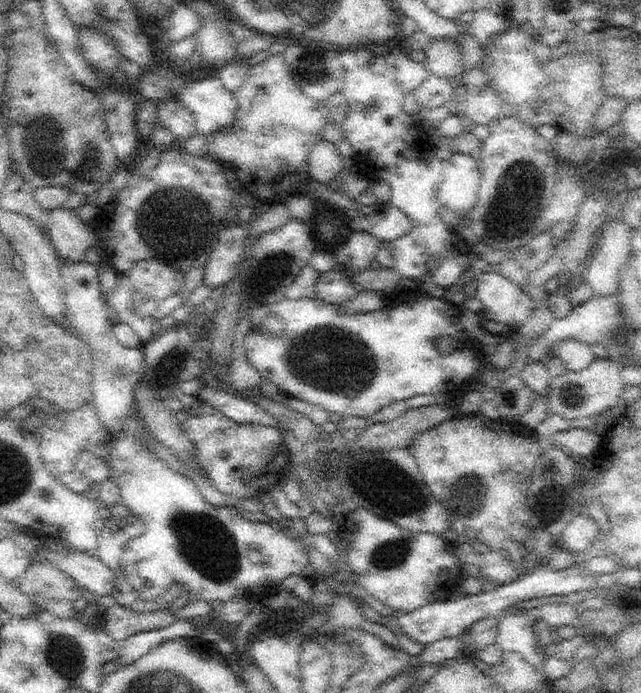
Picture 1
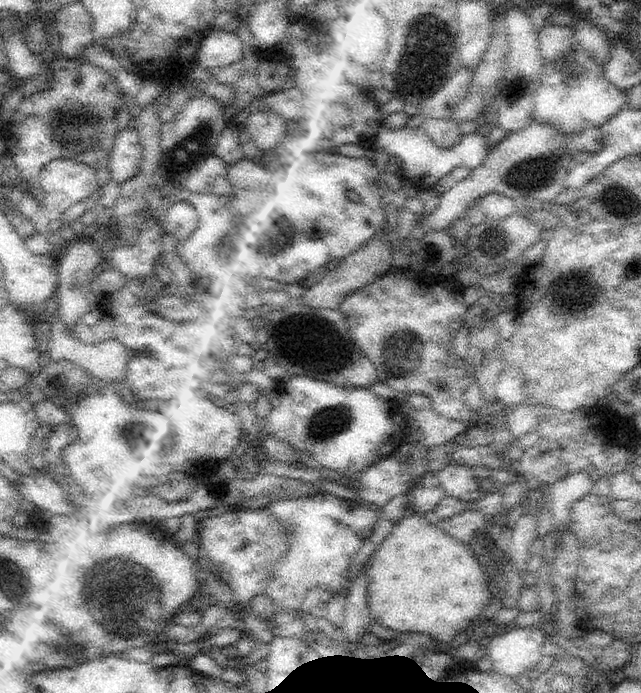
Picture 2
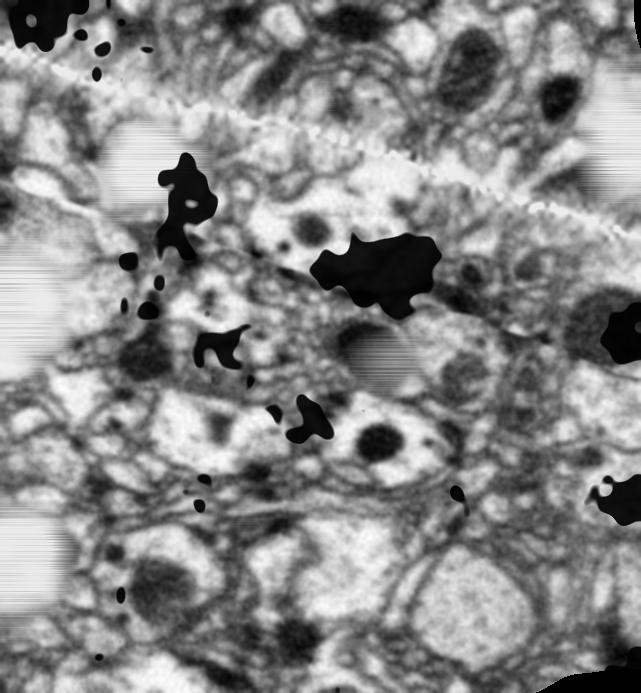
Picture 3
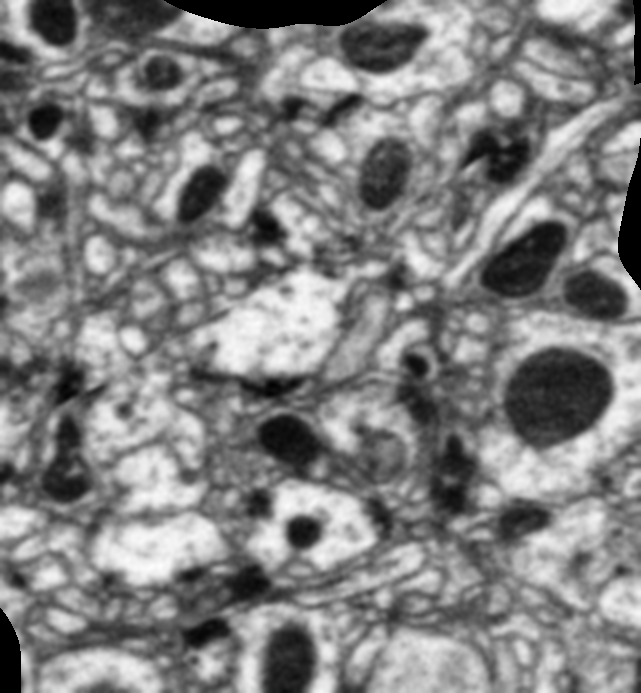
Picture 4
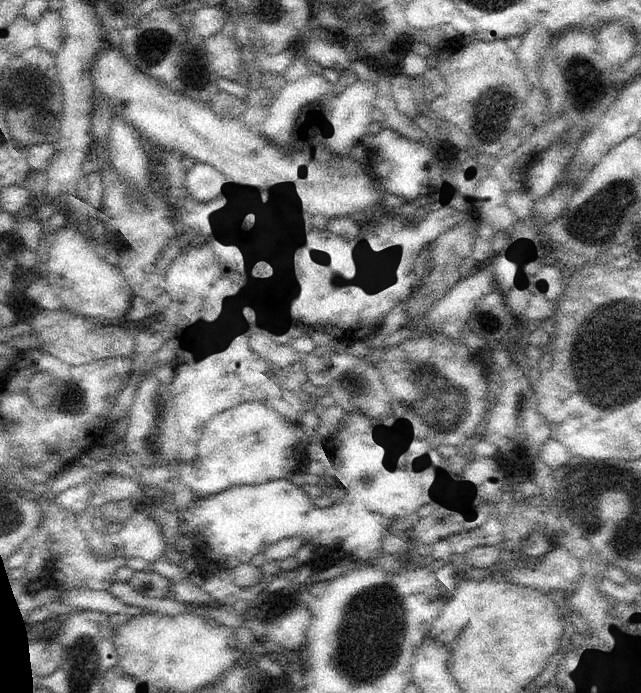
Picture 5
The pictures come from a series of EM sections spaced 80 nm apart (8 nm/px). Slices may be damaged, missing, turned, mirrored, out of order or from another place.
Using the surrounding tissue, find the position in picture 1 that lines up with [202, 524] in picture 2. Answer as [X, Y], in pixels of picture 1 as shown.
[251, 649]

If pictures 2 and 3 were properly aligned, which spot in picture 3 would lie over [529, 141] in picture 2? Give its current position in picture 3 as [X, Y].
[561, 165]

